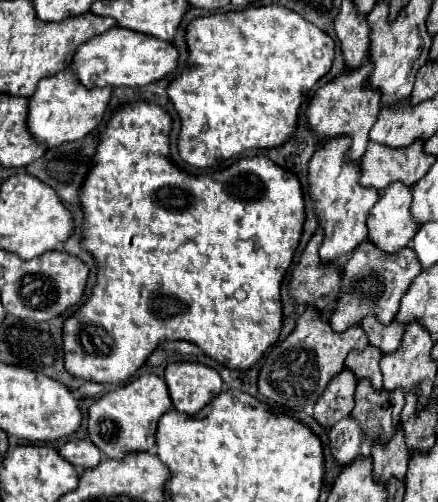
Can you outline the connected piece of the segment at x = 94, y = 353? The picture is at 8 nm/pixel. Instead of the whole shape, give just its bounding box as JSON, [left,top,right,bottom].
[63,102,305,384]

